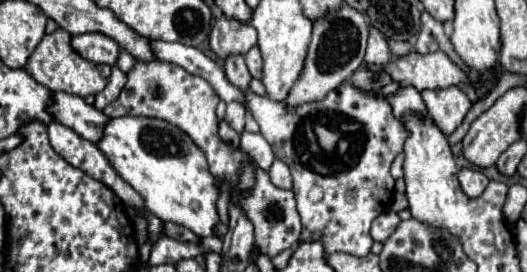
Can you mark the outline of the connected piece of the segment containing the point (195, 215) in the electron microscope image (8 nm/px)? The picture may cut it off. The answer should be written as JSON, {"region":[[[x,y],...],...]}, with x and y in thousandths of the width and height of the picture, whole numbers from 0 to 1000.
{"region":[[[211,434],[184,537],[214,596],[230,654],[275,728],[287,787],[298,787],[309,816],[351,831],[381,875],[408,868],[408,831],[416,824],[416,662],[397,632],[389,566],[347,478],[302,434]]]}

